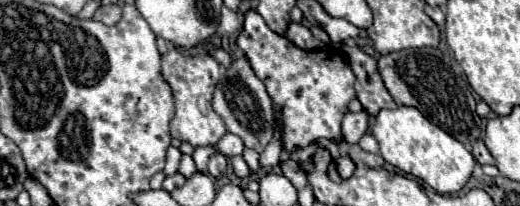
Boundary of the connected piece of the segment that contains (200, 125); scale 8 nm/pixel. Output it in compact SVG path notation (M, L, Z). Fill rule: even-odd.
M169 49L161 55L163 77L175 95L175 117L171 119L171 135L181 141L189 141L193 147L207 147L217 143L225 133L223 119L213 111L211 97L215 83L221 77L221 65L211 55L183 55L177 49Z

